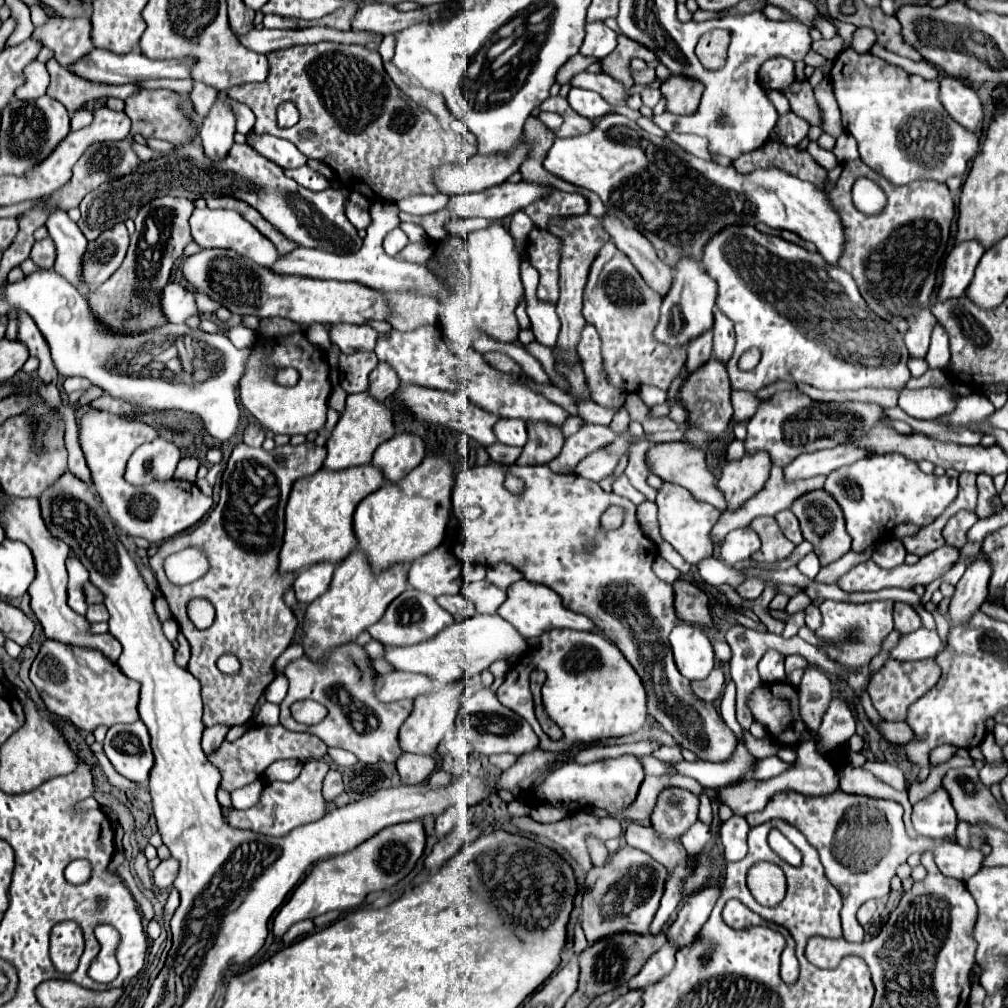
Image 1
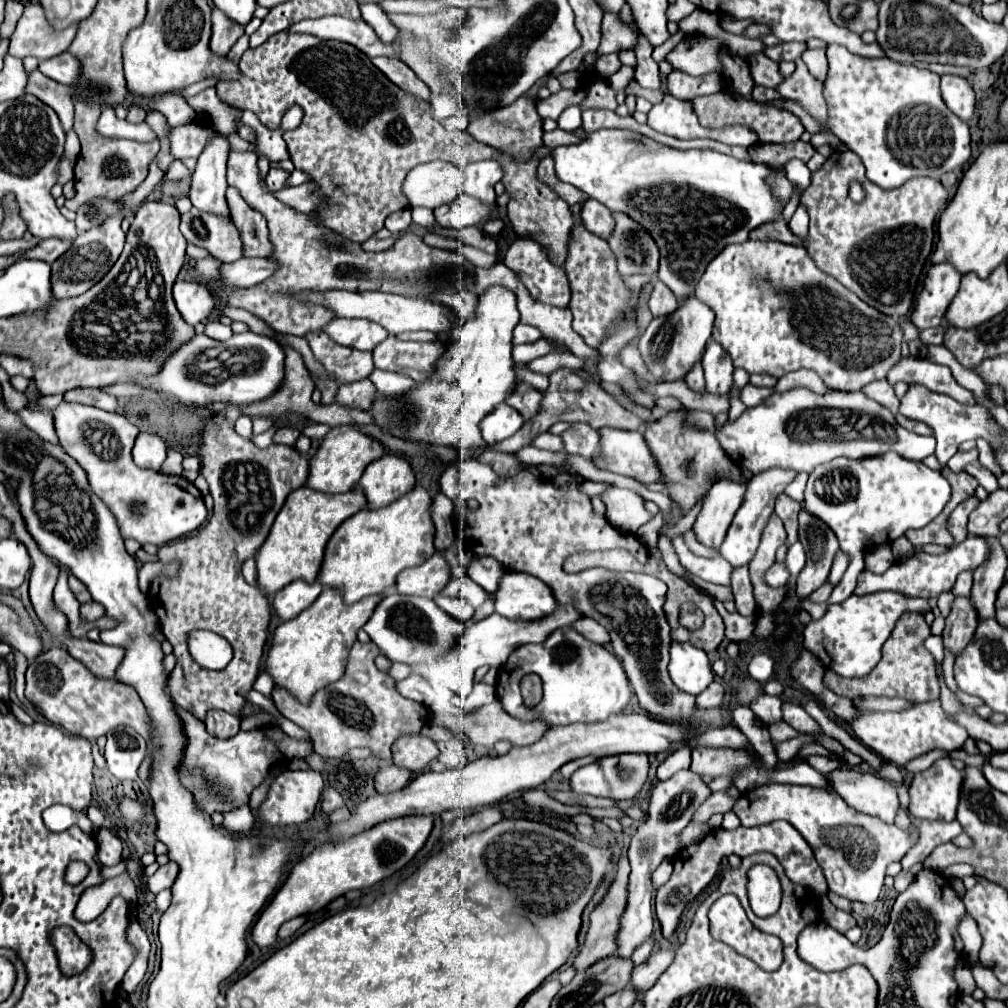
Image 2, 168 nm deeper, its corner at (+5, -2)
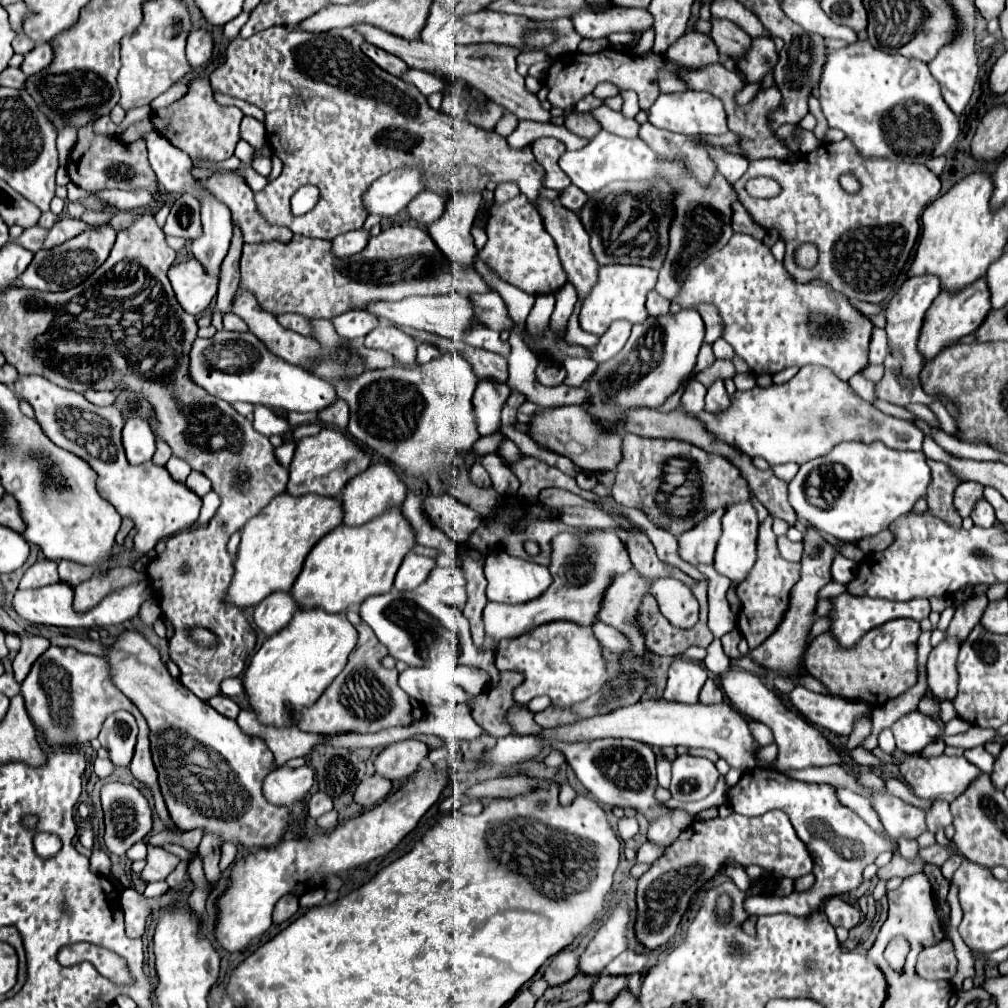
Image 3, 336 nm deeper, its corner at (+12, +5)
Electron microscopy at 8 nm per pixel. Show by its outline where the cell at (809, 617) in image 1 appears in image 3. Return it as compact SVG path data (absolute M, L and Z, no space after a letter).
M829 582L829 584L825 584L825 586L819 590L819 600L821 600L821 598L833 598L833 596L839 596L841 592L845 592L845 586L843 586L843 584Z

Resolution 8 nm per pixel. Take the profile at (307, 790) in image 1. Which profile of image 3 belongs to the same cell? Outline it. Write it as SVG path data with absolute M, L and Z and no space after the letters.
M311 766L275 768L263 782L265 798L275 806L291 806L303 800L313 788L315 772Z

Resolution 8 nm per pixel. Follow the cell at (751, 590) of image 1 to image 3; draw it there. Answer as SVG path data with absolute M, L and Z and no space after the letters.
M779 536L777 544L779 544L781 558L785 558L787 562L799 562L801 560L801 542L793 544L787 540L787 536Z

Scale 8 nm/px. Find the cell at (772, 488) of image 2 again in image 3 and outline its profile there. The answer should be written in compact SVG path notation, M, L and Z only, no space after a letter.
M751 500L737 502L727 508L723 516L723 534L715 550L715 568L733 582L745 580L755 564L757 540L757 510Z

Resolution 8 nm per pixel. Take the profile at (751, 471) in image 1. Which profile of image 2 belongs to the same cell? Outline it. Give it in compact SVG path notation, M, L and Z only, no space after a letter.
M718 481L704 497L702 509L692 525L698 543L718 549L734 519L734 513L744 501L746 487L734 481Z

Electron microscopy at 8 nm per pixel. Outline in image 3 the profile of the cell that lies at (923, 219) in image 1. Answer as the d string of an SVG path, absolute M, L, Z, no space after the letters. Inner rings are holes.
M847 138L841 142L821 144L817 150L801 156L799 162L783 162L777 158L753 160L749 162L749 170L733 186L737 188L739 202L749 210L757 224L765 226L767 230L779 230L787 244L783 260L785 268L797 282L819 278L847 298L871 304L885 304L885 300L893 294L893 286L919 238L919 216L939 196L941 190L939 178L925 164L889 164L889 160L865 160L863 156L857 156L857 150ZM845 172L853 172L861 182L861 190L857 194L847 194L839 186L839 176ZM759 176L775 180L781 186L781 192L775 198L751 198L745 184L747 180ZM807 242L817 244L819 250L819 260L813 268L801 268L793 260L795 250Z

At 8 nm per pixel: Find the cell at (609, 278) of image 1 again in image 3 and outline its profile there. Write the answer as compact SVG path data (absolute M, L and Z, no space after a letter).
M547 198L541 200L541 208L537 208L537 210L543 216L543 224L545 224L547 232L553 236L553 240L557 244L559 260L567 274L567 282L575 286L577 298L585 300L589 296L591 288L597 284L597 270L599 270L599 262L595 260L591 246L589 246L589 232L585 230L585 226L581 224L581 220L575 212L569 212L569 208L561 206L561 204L553 204Z

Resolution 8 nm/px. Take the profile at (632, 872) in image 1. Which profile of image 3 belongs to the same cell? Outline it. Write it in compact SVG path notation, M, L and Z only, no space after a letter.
M561 952L549 962L545 970L545 980L549 982L549 986L559 986L571 980L577 974L577 970L579 970L579 954Z

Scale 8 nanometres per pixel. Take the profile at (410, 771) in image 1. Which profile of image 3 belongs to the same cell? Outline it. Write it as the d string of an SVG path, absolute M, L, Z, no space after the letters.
M373 774L359 782L355 790L355 802L359 802L363 808L373 808L377 802L387 798L391 792L391 780L387 780L381 774Z

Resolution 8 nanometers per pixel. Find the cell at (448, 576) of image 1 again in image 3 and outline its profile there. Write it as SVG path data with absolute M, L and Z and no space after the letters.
M409 552L395 576L395 588L397 590L415 590L419 584L423 584L427 580L427 576L433 568L435 568L433 558Z

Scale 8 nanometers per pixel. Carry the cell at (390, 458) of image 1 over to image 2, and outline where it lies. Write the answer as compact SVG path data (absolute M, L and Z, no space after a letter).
M394 453L370 463L358 481L368 509L380 509L402 497L416 485L410 463Z

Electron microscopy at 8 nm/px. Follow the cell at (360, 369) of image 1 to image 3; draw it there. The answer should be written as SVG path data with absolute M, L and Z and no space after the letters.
M285 314L285 316L277 316L279 324L301 334L301 336L309 336L313 338L315 330L313 330L313 324L311 324L311 318L305 318L305 316L297 316L297 314Z

